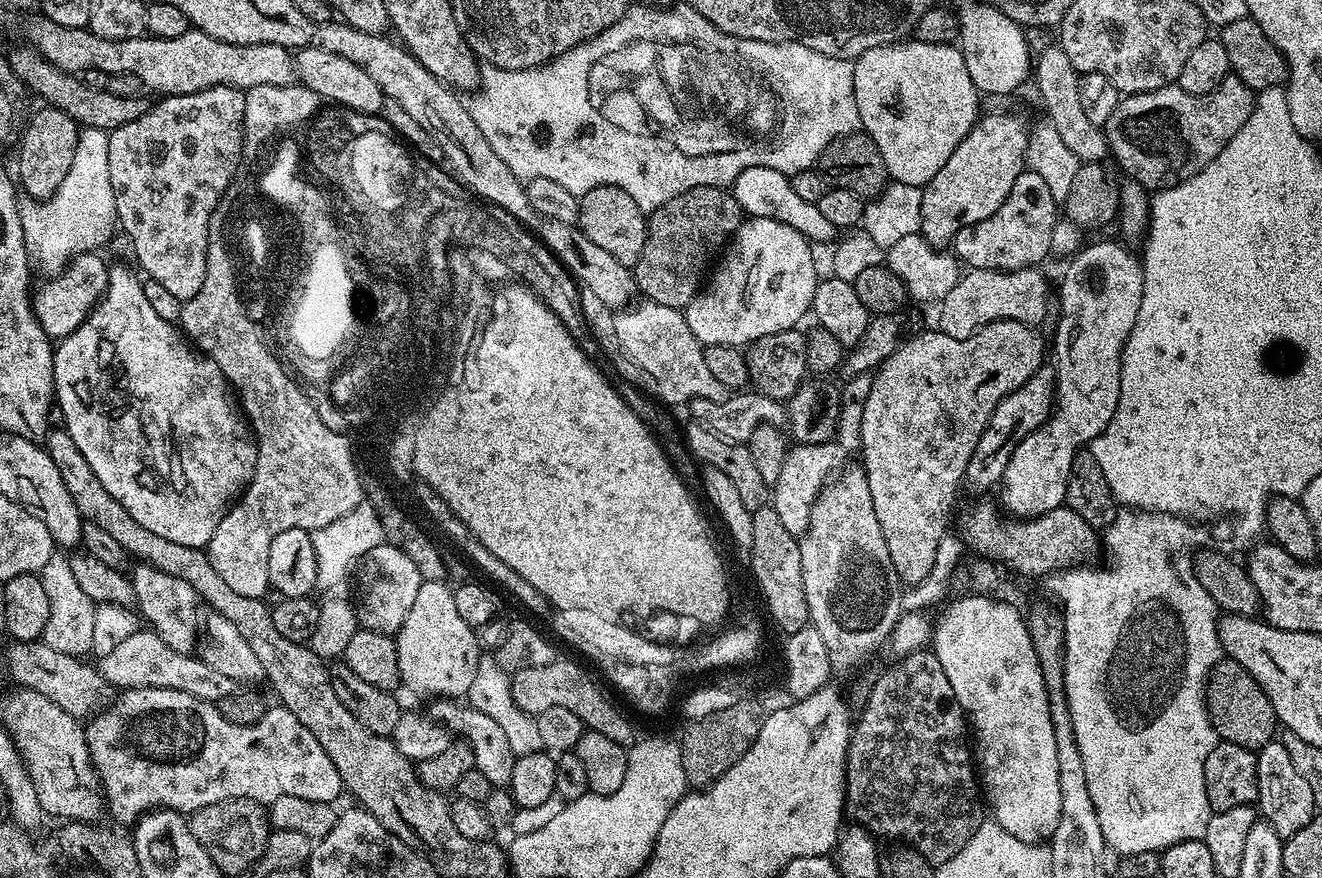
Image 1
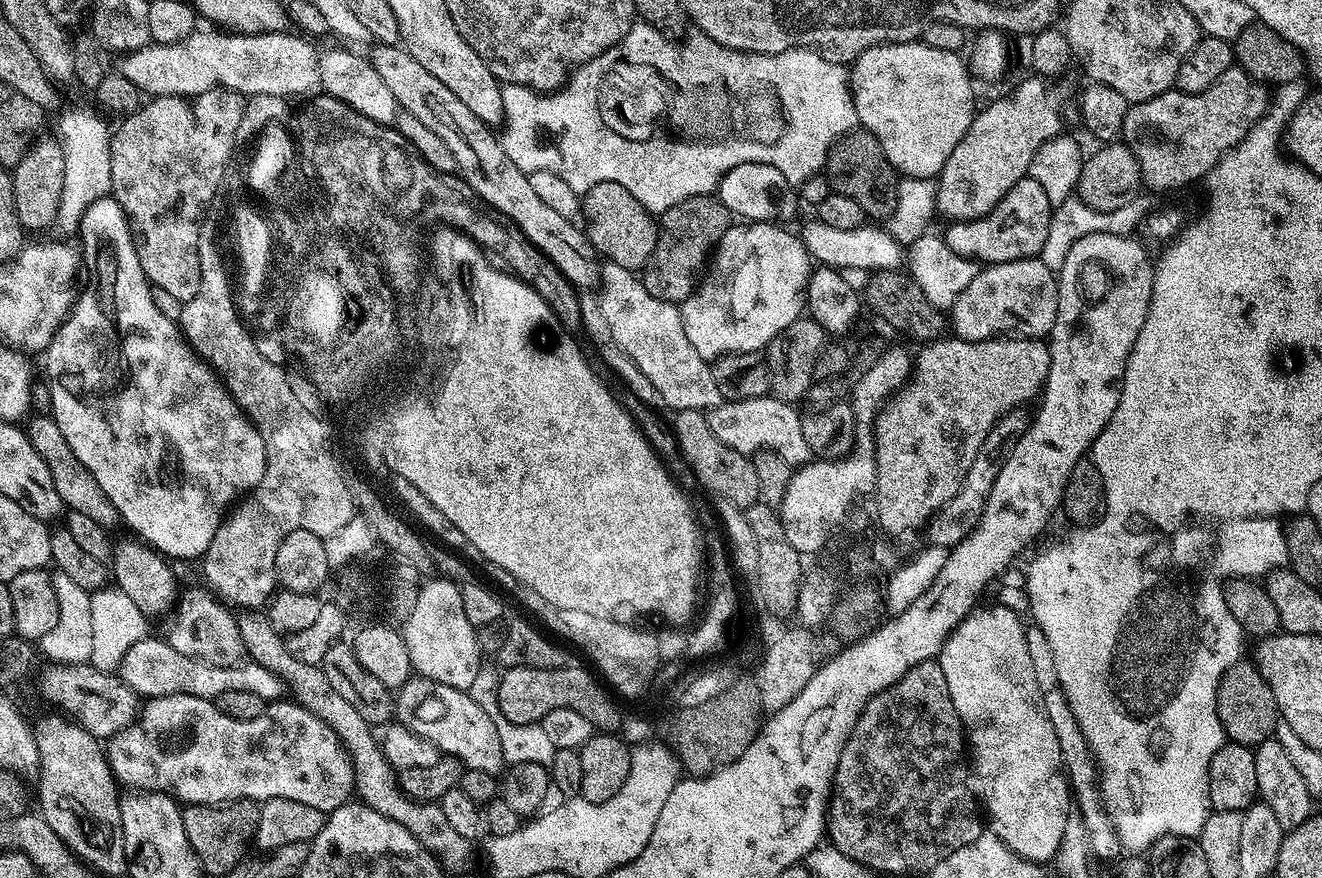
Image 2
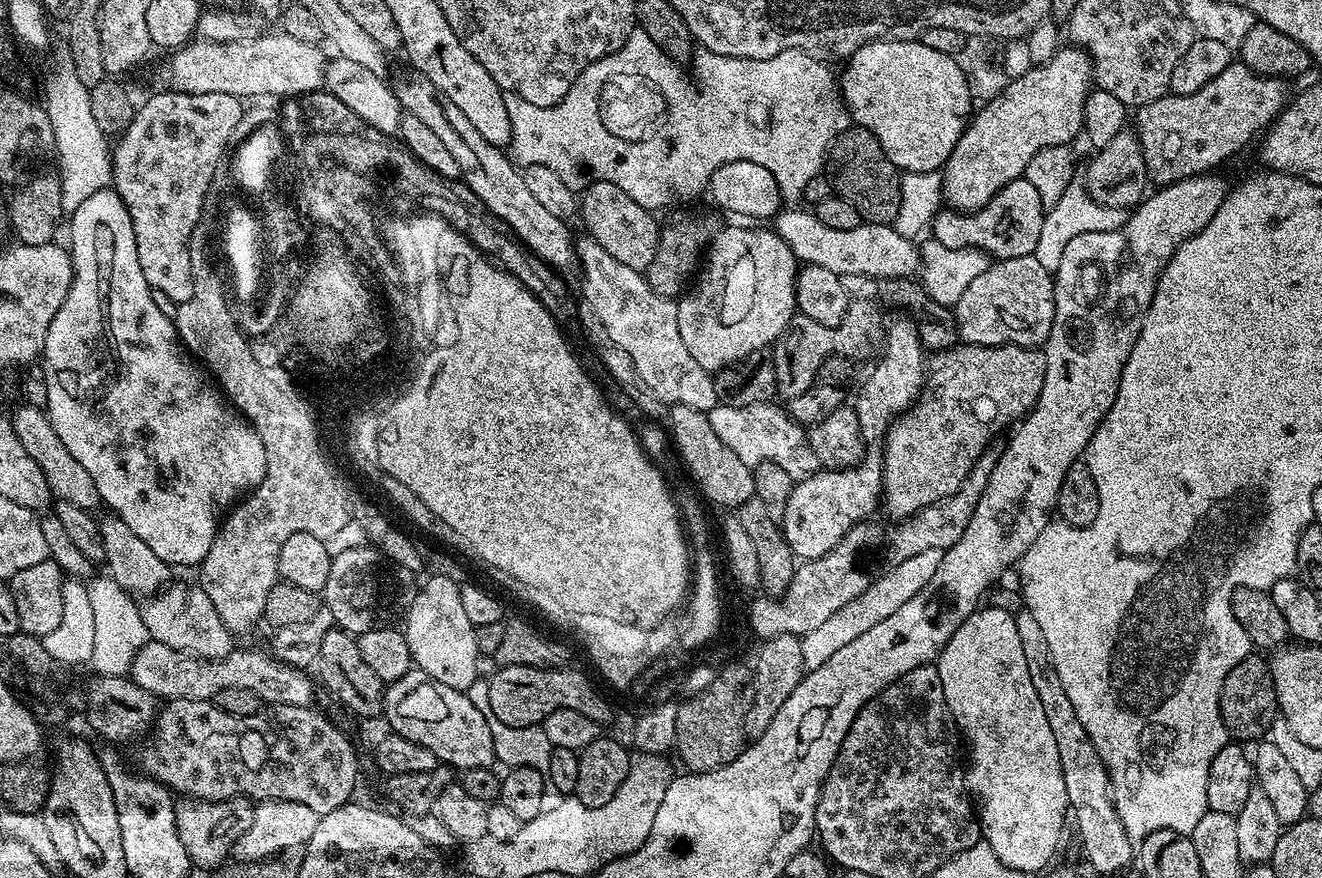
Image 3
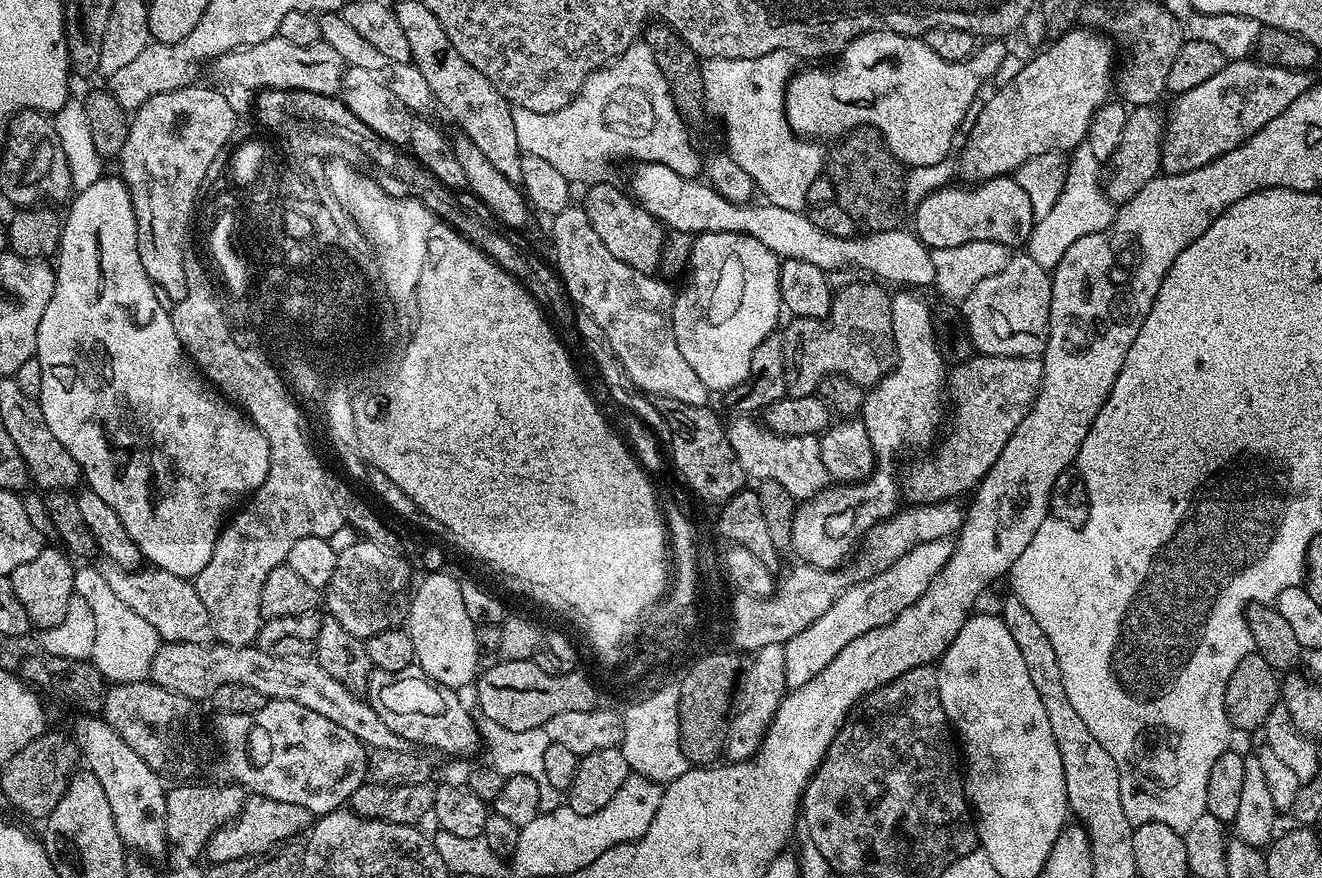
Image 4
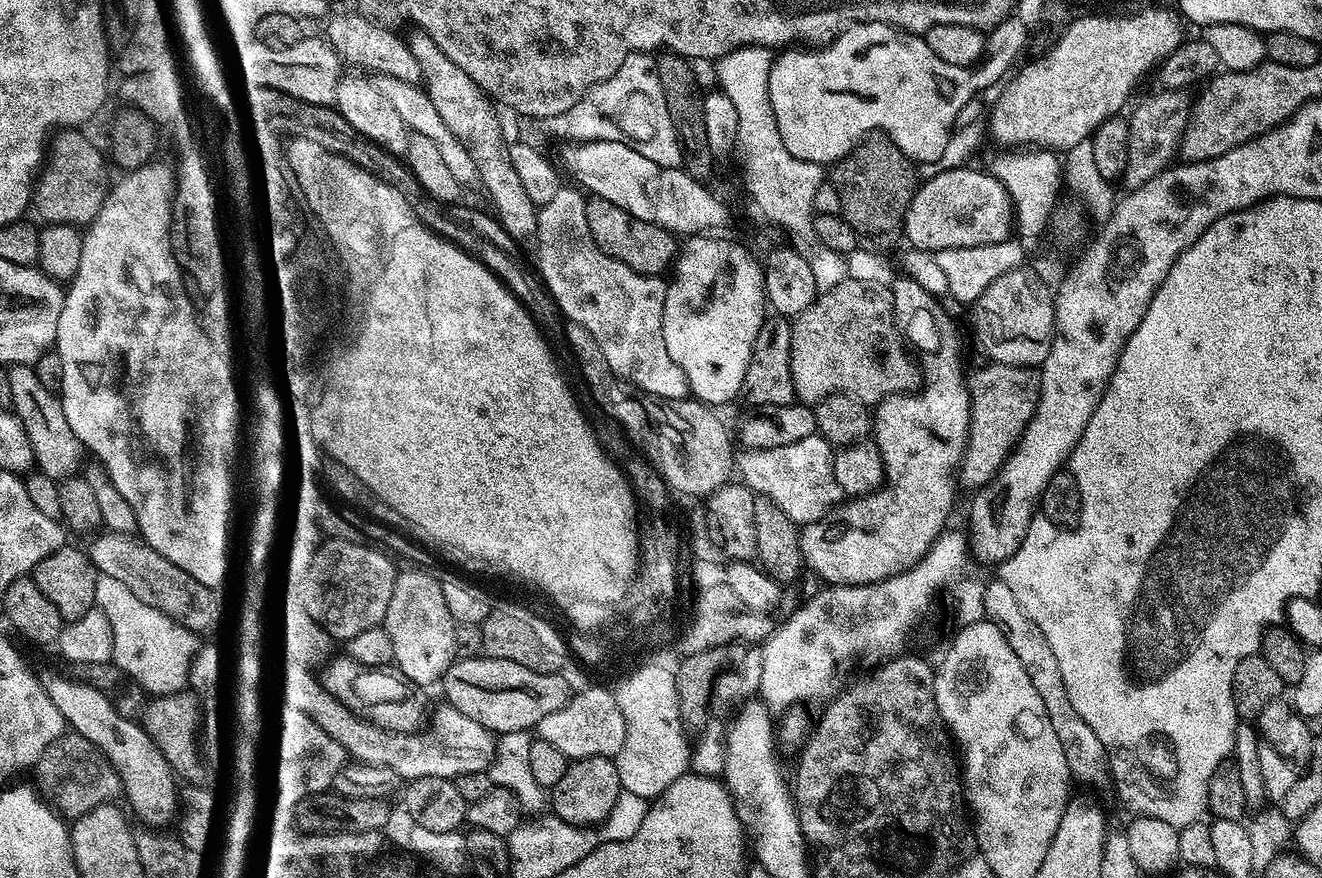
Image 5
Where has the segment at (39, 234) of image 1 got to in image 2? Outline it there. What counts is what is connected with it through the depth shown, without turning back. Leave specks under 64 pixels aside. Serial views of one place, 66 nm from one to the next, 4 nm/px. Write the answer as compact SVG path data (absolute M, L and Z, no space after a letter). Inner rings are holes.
M72 112L69 116L62 117L60 132L66 158L66 178L54 224L64 232L75 233L87 208L96 200L107 197L112 191L110 182L112 132L106 121L90 112Z

